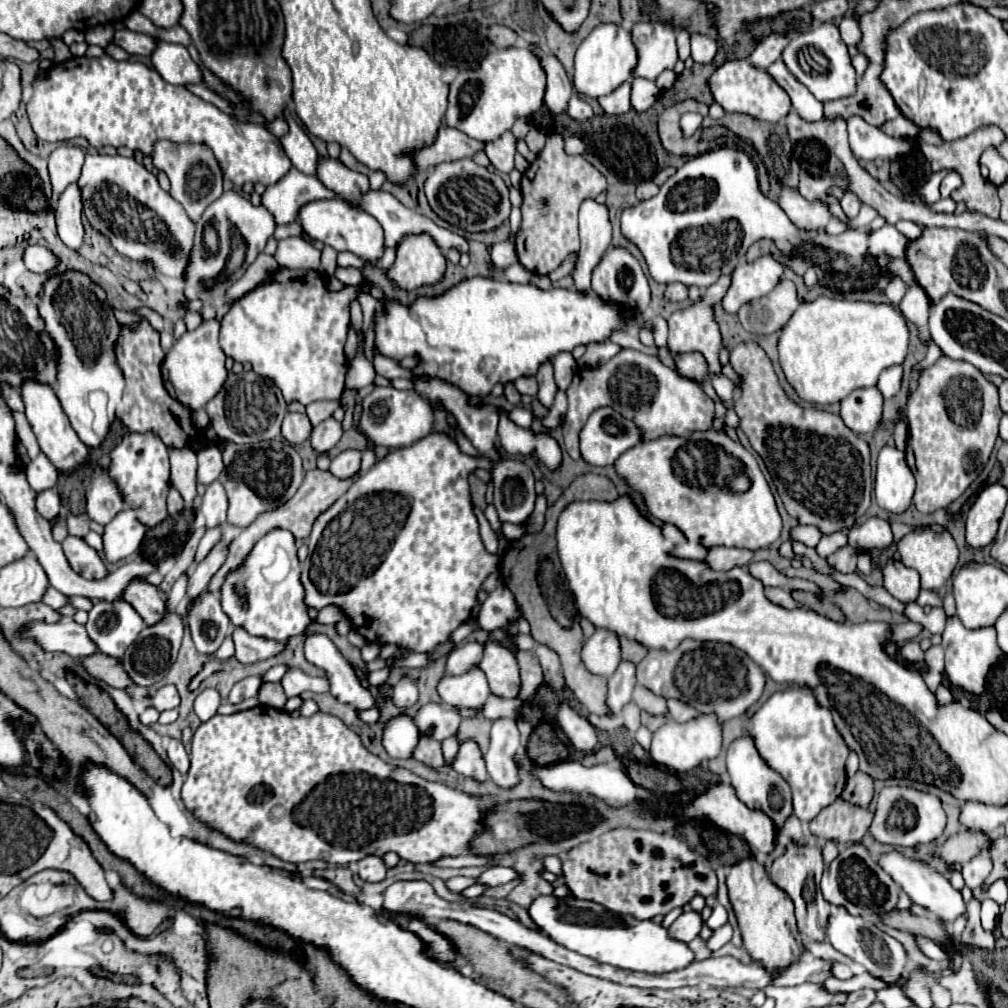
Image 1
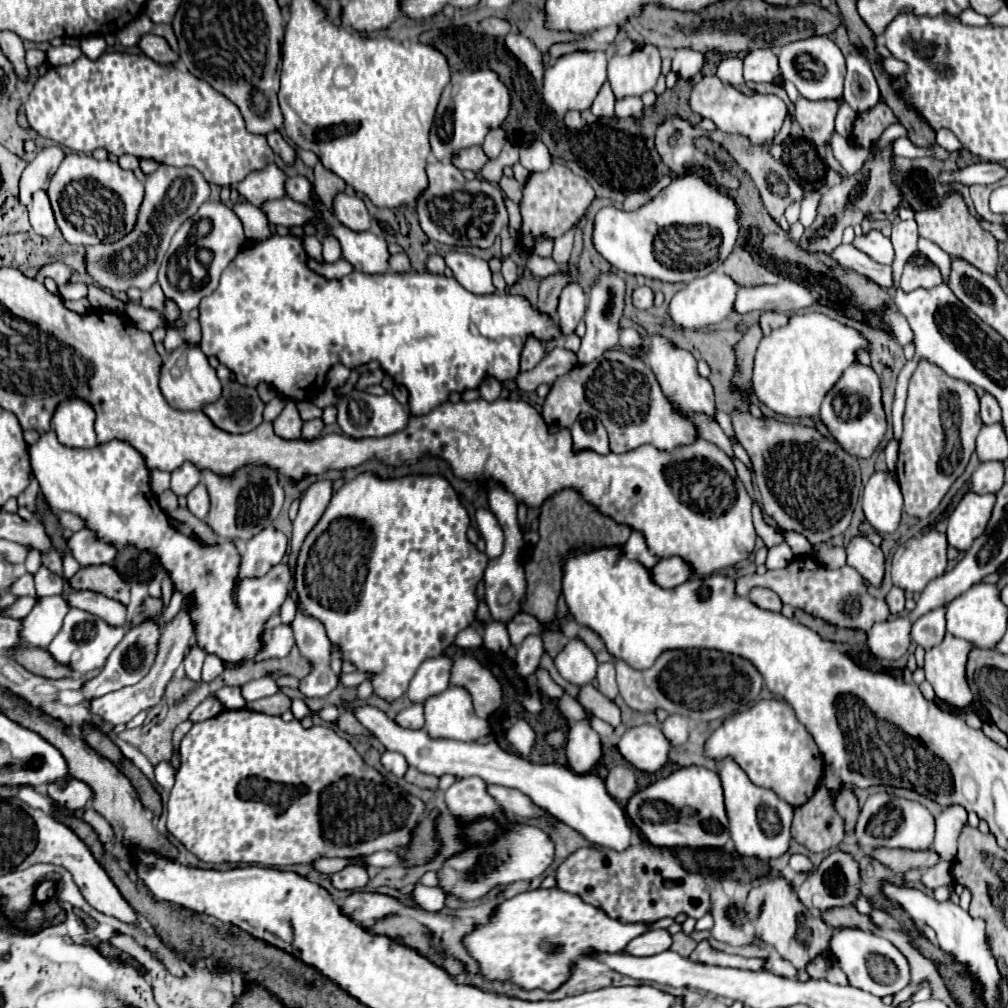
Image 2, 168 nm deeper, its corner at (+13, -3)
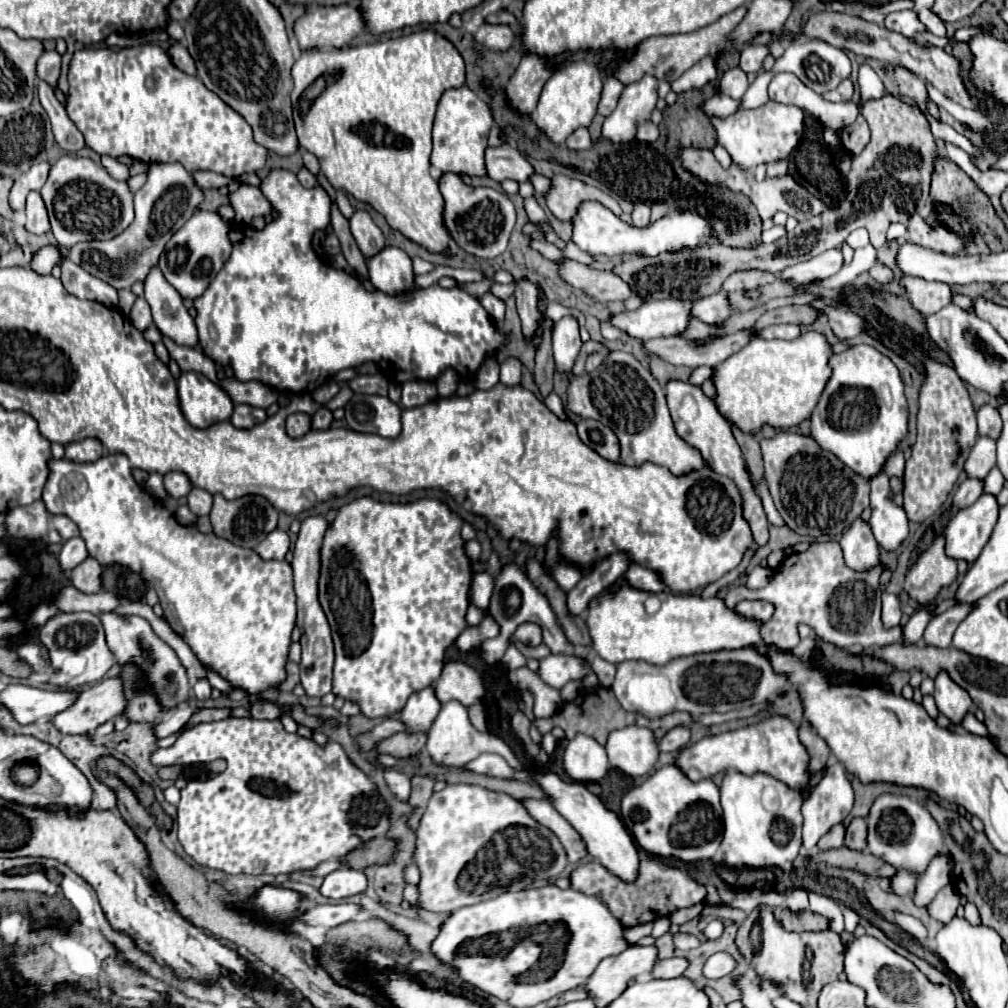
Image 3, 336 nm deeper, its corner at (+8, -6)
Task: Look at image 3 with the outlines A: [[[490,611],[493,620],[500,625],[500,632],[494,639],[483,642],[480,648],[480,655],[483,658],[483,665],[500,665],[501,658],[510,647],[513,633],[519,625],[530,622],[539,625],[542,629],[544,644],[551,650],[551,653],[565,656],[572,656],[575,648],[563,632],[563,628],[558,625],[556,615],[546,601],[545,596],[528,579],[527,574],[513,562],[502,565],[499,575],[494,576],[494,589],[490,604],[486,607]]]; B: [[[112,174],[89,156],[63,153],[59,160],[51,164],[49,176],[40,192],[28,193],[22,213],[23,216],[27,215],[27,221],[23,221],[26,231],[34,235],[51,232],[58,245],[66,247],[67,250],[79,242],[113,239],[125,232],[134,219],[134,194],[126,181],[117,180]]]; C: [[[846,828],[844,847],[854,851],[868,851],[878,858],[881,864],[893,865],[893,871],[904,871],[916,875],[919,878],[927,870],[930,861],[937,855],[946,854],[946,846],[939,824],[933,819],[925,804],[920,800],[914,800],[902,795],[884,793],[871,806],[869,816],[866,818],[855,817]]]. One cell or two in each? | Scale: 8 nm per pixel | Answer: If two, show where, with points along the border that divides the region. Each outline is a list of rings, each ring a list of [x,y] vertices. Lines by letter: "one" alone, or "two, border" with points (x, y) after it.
A: one
B: two, border (40, 192), (40, 197), (46, 209), (50, 231)
C: two, border (866, 818), (867, 834), (866, 850)

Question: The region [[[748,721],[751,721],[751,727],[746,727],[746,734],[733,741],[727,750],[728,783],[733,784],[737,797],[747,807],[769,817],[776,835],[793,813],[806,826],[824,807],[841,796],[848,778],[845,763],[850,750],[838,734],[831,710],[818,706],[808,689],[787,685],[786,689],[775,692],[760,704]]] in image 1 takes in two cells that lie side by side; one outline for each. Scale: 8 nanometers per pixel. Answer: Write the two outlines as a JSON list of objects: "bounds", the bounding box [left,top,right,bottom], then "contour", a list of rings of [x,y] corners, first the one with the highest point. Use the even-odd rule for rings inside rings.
[{"bounds":[746,685,850,826],"contour":[[[787,685],[786,689],[775,692],[763,704],[760,704],[748,721],[751,721],[751,727],[746,727],[746,734],[753,739],[754,747],[757,748],[758,755],[765,761],[766,766],[781,775],[790,785],[793,813],[806,826],[824,807],[841,796],[848,778],[845,763],[850,750],[838,734],[831,710],[818,706],[808,689]]]},{"bounds":[726,734,794,835],"contour":[[[748,734],[731,743],[727,750],[726,764],[728,769],[727,781],[733,784],[737,797],[747,807],[765,813],[770,822],[773,823],[776,835],[779,835],[783,823],[787,821],[787,817],[793,814],[794,810],[790,785],[781,775],[766,766],[765,761],[758,755],[757,748],[754,747],[753,739]]]}]

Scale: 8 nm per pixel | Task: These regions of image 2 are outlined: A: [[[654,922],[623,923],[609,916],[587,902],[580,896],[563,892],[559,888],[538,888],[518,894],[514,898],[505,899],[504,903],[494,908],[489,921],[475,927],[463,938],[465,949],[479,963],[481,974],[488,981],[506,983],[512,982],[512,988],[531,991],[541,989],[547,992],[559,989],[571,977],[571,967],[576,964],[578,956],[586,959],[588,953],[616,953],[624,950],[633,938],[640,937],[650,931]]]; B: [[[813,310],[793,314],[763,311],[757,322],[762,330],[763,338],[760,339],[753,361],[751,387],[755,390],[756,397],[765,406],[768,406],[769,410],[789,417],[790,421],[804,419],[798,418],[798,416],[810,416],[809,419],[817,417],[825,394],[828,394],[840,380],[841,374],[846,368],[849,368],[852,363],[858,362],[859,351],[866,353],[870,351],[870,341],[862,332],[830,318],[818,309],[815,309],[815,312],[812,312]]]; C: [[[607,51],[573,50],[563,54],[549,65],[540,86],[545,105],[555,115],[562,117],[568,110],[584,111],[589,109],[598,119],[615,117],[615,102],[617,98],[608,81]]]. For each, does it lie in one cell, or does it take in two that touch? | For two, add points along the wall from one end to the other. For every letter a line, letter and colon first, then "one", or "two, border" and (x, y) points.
A: one
B: two, border (789, 314), (788, 321), (784, 325), (775, 328), (763, 336)
C: two, border (607, 81), (600, 87), (589, 109)

